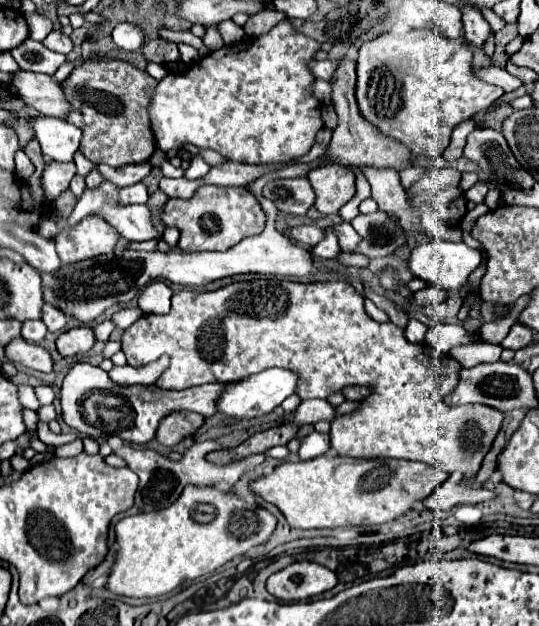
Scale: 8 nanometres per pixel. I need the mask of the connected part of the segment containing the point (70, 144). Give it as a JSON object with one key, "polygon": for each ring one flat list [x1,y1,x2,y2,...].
{"polygon":[[38,116,30,120,30,126,40,142,42,154,56,162,70,162,80,142,80,128,70,124,68,120]]}

